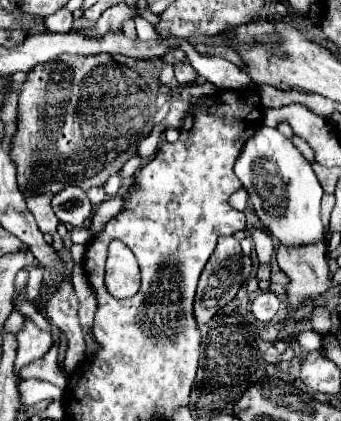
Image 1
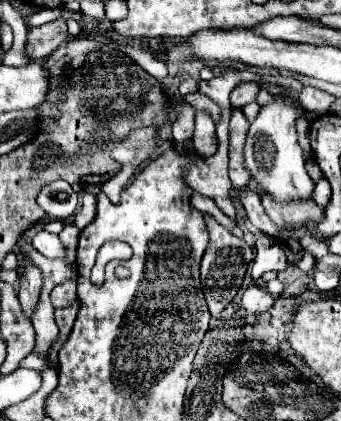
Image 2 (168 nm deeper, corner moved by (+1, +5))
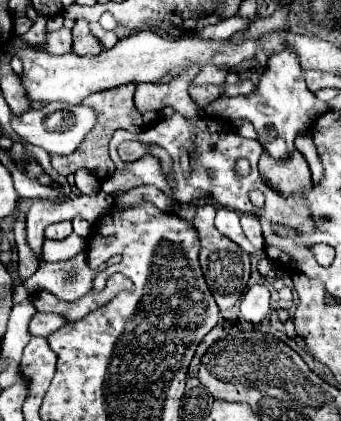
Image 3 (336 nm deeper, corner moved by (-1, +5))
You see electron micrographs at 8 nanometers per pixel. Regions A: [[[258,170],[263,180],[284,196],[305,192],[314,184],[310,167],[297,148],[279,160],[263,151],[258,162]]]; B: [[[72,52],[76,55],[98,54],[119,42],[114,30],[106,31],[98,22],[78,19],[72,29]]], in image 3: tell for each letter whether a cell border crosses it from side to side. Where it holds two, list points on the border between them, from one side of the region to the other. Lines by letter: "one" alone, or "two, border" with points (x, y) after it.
A: one
B: two, border (89, 22), (90, 32), (103, 48)

